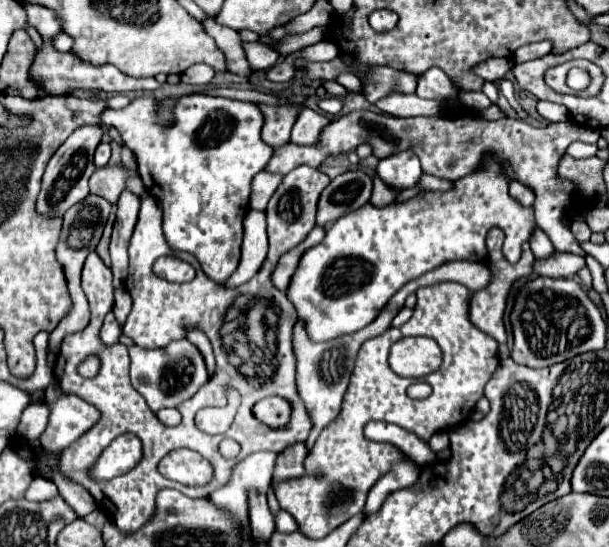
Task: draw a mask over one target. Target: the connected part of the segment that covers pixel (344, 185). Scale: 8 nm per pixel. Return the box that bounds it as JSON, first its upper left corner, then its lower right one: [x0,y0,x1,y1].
[317,170,373,226]

